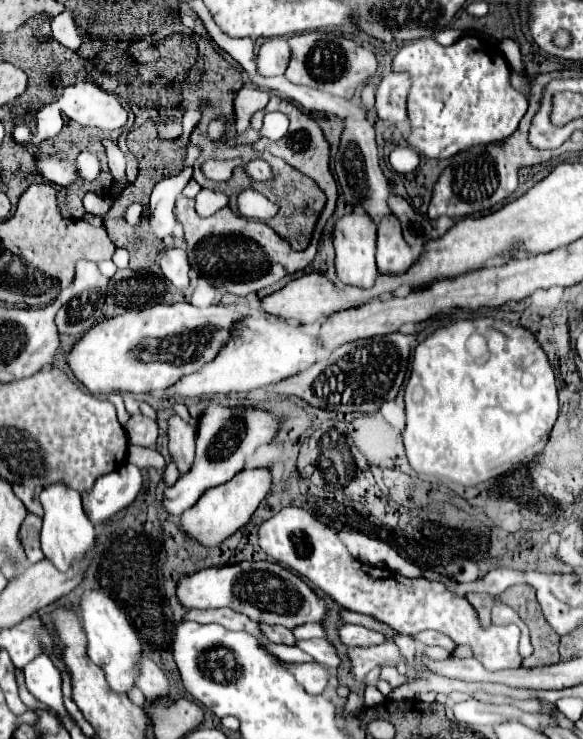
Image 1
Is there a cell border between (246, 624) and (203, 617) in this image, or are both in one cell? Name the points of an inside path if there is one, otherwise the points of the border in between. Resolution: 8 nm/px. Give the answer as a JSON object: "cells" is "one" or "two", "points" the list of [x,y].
{"cells":"one","points":[[225,621]]}

